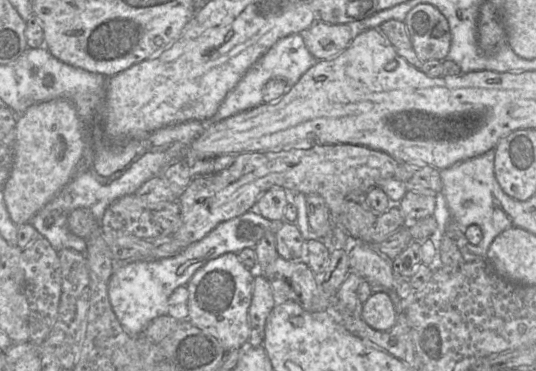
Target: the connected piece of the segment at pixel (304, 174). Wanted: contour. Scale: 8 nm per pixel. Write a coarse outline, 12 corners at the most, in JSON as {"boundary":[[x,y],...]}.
{"boundary":[[352,144],[236,155],[178,198],[181,248],[252,211],[271,188],[345,197],[399,165]]}

